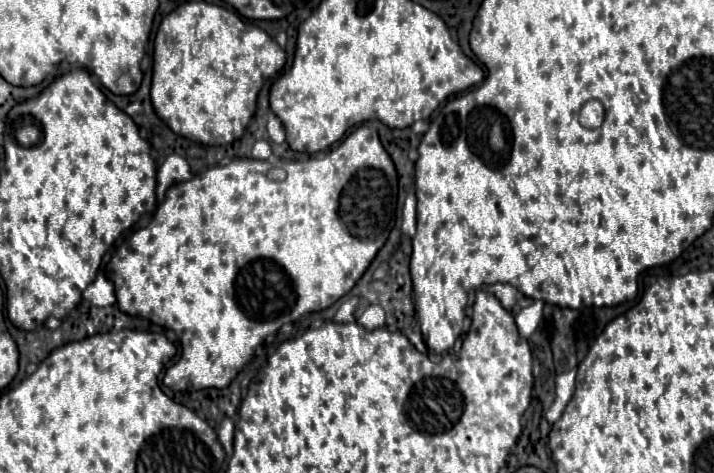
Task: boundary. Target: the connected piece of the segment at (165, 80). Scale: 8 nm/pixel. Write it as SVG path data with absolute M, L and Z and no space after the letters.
M189 2L163 18L155 36L151 102L157 116L179 136L193 142L221 146L239 140L257 110L257 96L265 80L285 66L283 48L259 26L247 24L235 10L207 2Z

